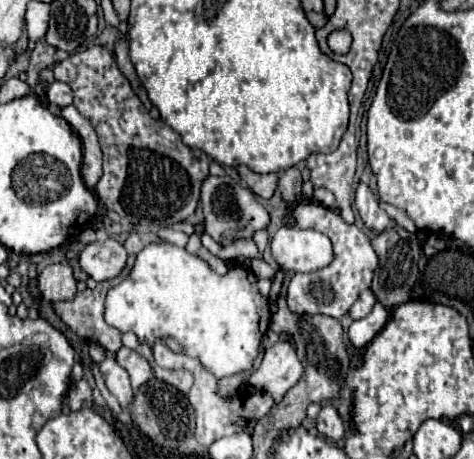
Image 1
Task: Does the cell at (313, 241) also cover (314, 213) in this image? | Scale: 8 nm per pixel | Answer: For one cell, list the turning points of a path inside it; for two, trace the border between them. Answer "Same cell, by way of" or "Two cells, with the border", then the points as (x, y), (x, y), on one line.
Two cells, with the border (292, 274), (295, 272), (309, 273), (316, 269), (322, 269), (323, 266), (328, 266), (333, 261), (333, 247), (329, 237), (315, 229), (295, 227)

